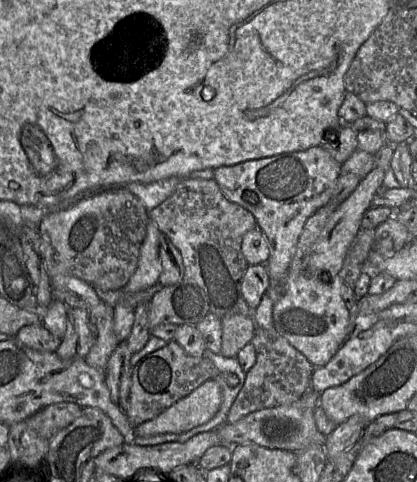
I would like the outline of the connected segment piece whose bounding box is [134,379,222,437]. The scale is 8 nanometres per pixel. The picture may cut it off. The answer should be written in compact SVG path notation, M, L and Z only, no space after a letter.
M214 379L203 382L157 417L134 428L135 436L179 434L209 422L222 402L221 388Z

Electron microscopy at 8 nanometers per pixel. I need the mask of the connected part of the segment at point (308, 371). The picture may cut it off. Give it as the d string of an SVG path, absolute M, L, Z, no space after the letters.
M256 326L251 343L256 361L246 373L244 385L229 409L227 423L235 423L254 411L291 404L311 389L315 367L275 329Z

